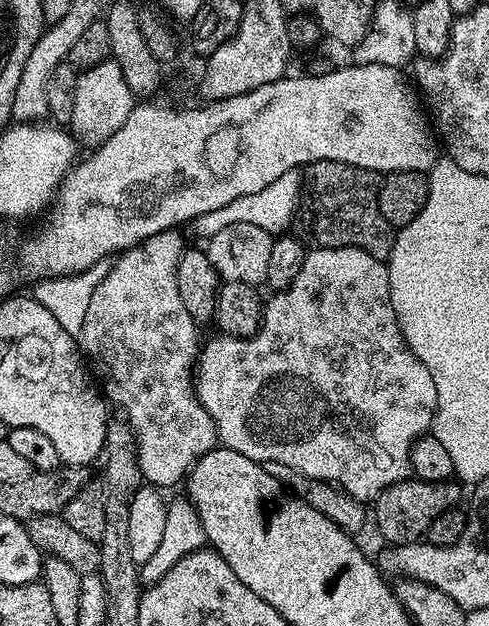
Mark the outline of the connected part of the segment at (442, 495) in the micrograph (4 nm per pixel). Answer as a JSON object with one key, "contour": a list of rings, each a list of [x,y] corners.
{"contour":[[[410,477],[392,483],[377,494],[371,507],[371,515],[377,518],[377,527],[381,530],[384,542],[389,545],[404,545],[418,542],[428,532],[431,521],[447,509],[458,506],[462,501],[462,484],[457,481],[433,482],[431,480]]]}

